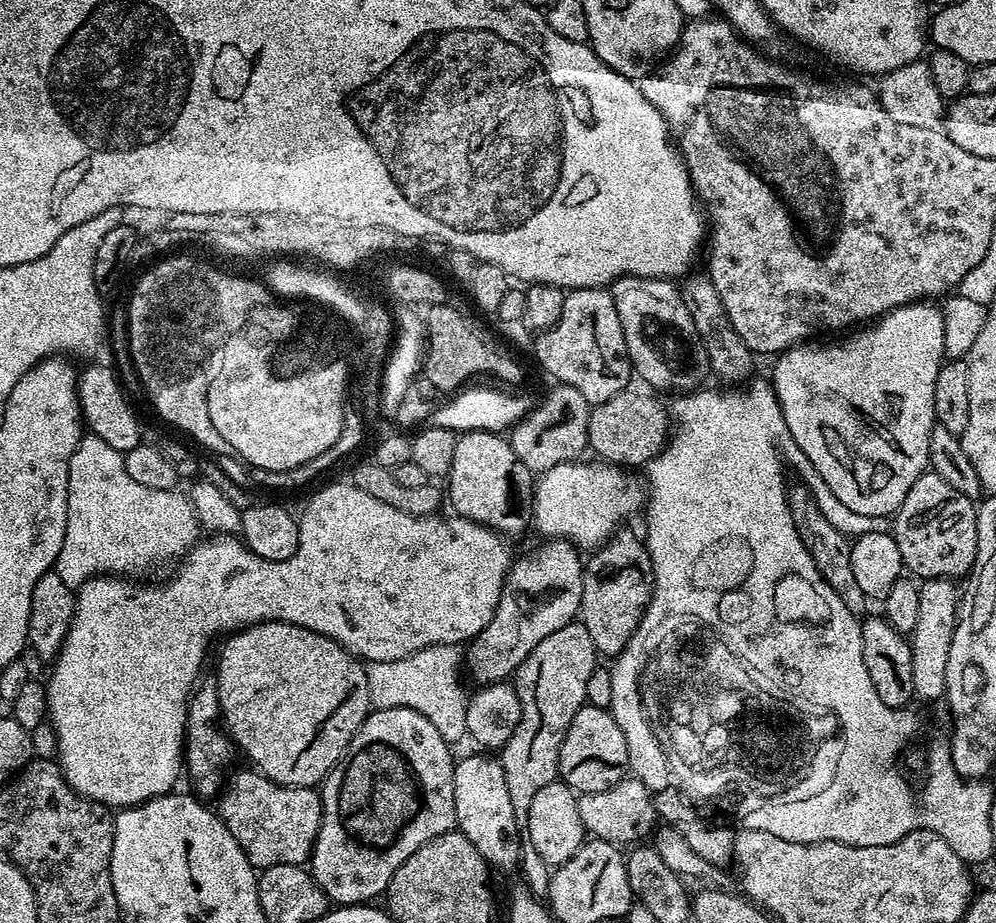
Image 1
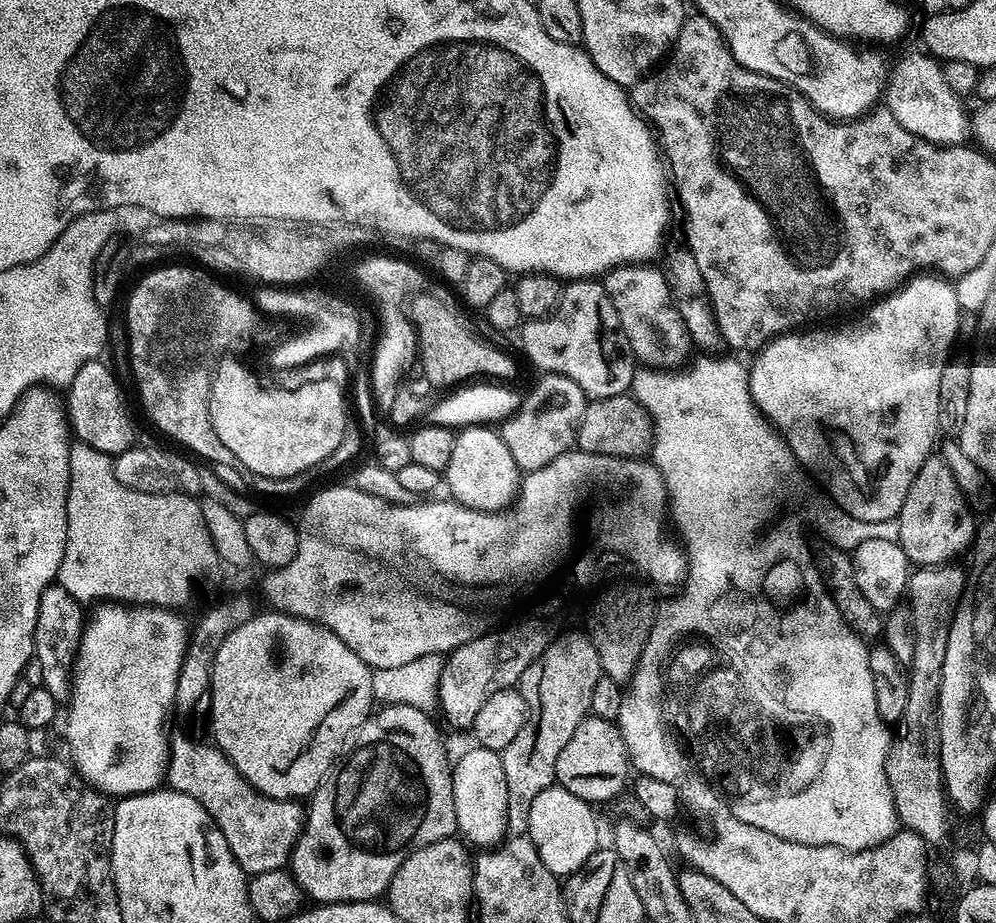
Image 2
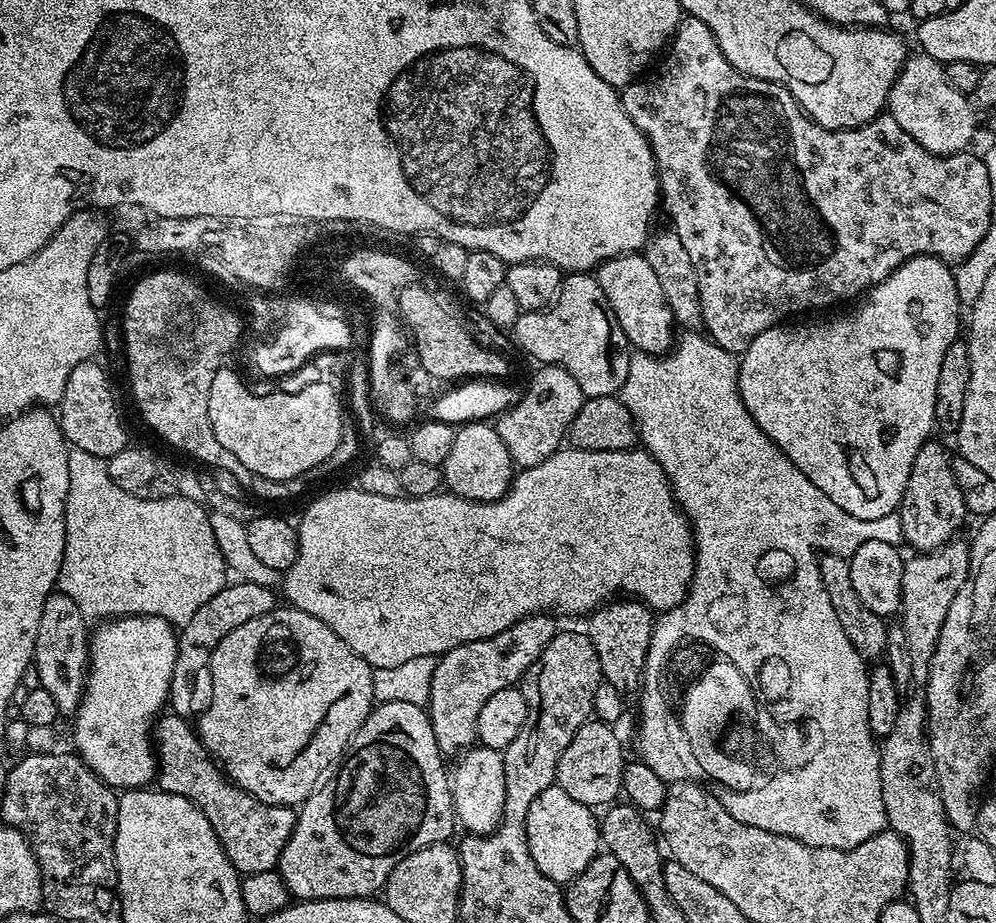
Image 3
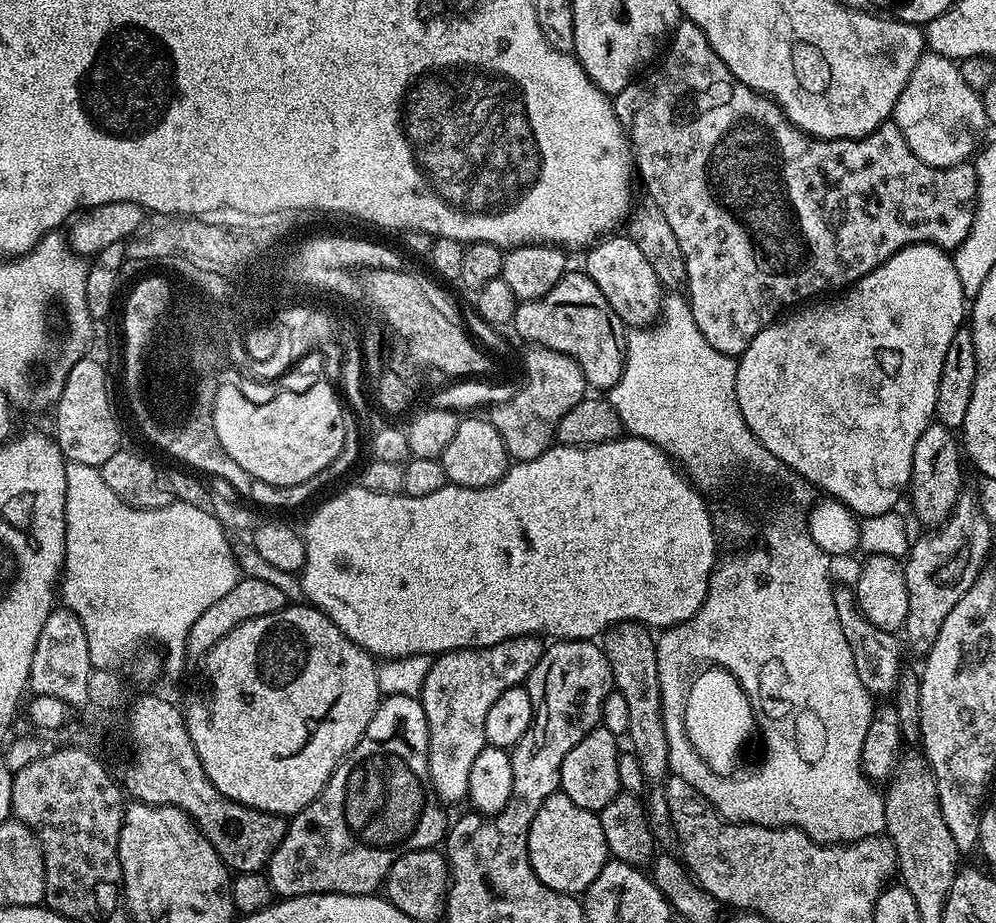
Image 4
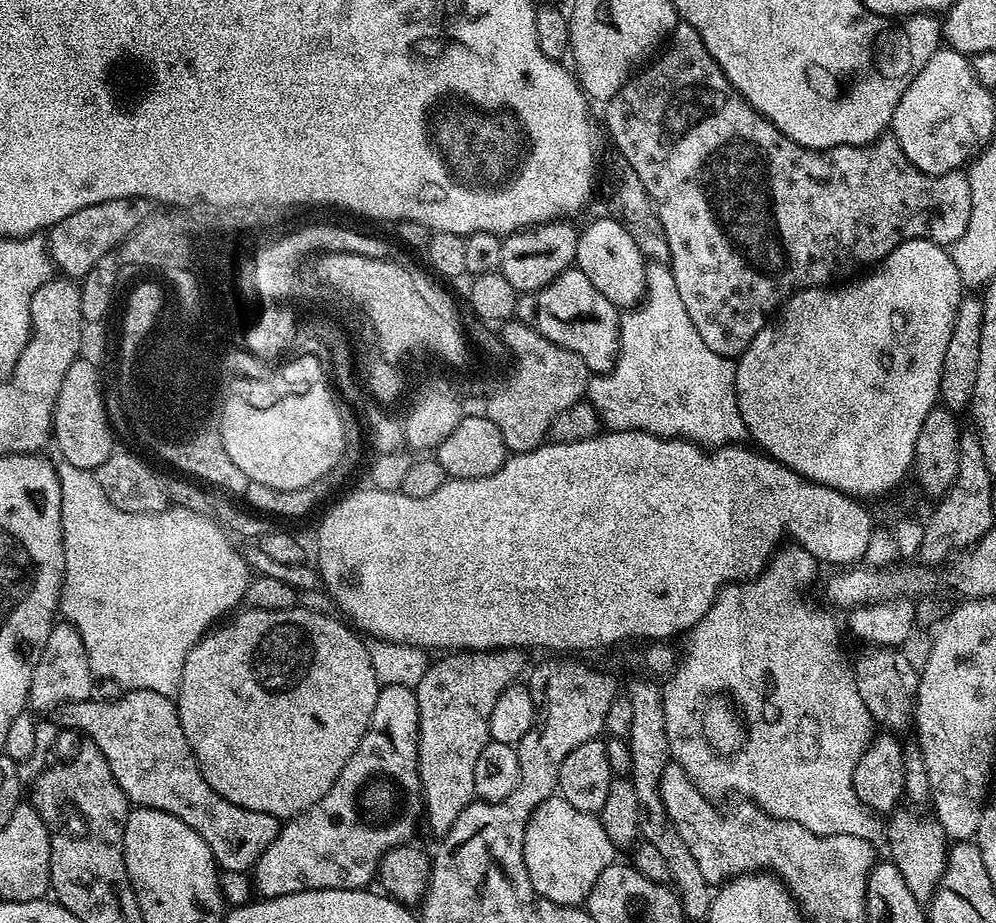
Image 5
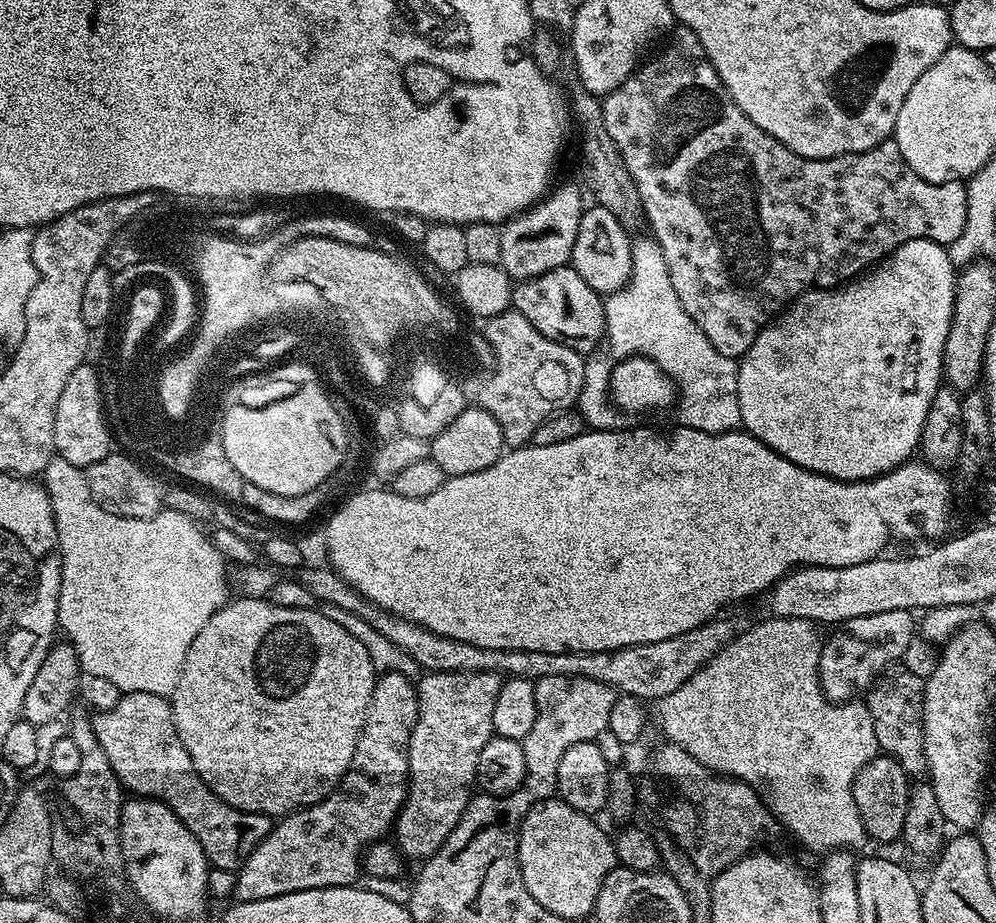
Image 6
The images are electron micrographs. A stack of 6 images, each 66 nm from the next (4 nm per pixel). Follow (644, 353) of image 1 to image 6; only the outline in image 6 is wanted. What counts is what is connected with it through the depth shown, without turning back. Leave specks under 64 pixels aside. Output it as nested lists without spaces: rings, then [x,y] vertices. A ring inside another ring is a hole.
[[[599,206],[589,207],[578,222],[578,238],[574,238],[570,267],[582,274],[586,286],[594,291],[601,294],[617,292],[630,278],[632,241],[629,229],[620,225],[618,218],[614,218],[610,210]]]

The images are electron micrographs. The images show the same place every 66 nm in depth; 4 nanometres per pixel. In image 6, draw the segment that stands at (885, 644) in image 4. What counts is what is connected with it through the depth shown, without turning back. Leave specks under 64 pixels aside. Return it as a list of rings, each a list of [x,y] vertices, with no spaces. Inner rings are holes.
[[[893,666],[868,689],[866,703],[874,722],[879,751],[892,756],[909,777],[920,778],[928,771],[924,753],[924,682],[925,677],[904,666]]]

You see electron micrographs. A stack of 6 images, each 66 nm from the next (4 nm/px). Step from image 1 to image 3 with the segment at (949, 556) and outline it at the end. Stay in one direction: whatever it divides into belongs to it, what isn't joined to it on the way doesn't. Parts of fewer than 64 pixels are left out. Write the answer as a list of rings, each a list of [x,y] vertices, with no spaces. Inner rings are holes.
[[[936,438],[918,450],[914,466],[910,466],[910,478],[906,482],[904,497],[898,509],[902,524],[903,543],[916,548],[917,553],[936,552],[944,544],[961,535],[964,519],[969,519],[970,508],[964,503],[964,495],[954,478],[952,456]]]

